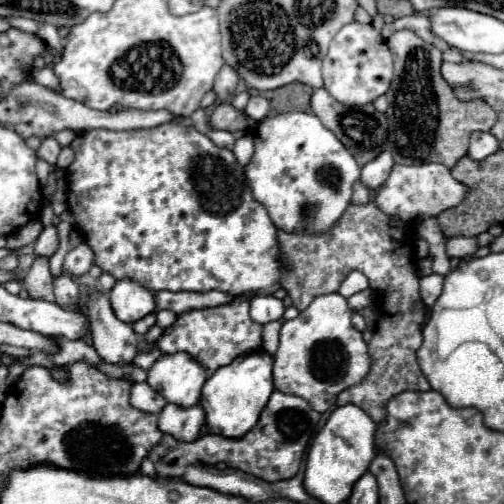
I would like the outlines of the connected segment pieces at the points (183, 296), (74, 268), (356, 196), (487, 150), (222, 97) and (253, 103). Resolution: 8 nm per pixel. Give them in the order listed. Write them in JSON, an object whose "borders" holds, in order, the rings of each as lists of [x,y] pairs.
{"borders":[[[[161,290],[155,296],[157,310],[173,310],[175,314],[183,314],[189,310],[205,310],[215,308],[221,304],[229,304],[235,300],[233,294],[221,292],[221,290],[209,290],[209,292],[169,292]]],[[[85,242],[71,248],[65,256],[65,272],[67,274],[83,276],[89,272],[91,266],[93,266],[93,250]]],[[[357,180],[355,186],[353,186],[353,202],[355,204],[365,204],[367,200],[369,200],[369,190],[363,186],[361,180]]],[[[473,132],[467,156],[473,160],[483,160],[499,150],[499,140],[491,132]]],[[[225,64],[225,66],[219,70],[217,78],[215,78],[215,92],[217,92],[219,102],[225,102],[225,100],[229,100],[229,98],[235,94],[237,82],[239,82],[237,72],[235,72],[229,64]]],[[[253,96],[245,108],[245,114],[257,122],[263,120],[267,116],[267,112],[269,112],[269,100],[263,96]]]]}

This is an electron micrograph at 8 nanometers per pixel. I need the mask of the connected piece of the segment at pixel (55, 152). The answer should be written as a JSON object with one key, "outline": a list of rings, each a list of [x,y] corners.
{"outline":[[[45,138],[43,142],[41,142],[41,146],[37,148],[37,158],[41,158],[41,160],[45,160],[47,164],[55,164],[57,162],[57,156],[59,156],[59,152],[61,152],[61,146],[57,144],[57,140],[55,138]]]}

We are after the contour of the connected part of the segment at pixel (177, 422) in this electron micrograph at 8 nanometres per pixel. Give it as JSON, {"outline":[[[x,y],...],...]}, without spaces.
{"outline":[[[167,404],[159,414],[159,430],[175,438],[195,438],[205,424],[205,410],[195,404],[181,408],[177,404]]]}

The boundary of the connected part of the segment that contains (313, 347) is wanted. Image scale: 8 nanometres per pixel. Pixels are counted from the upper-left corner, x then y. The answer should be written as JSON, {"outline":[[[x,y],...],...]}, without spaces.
{"outline":[[[333,292],[317,296],[297,318],[283,322],[273,364],[275,388],[301,396],[311,402],[313,410],[325,412],[335,406],[339,392],[359,384],[367,376],[371,360],[361,332],[351,324],[351,316],[353,310],[347,300]]]}

